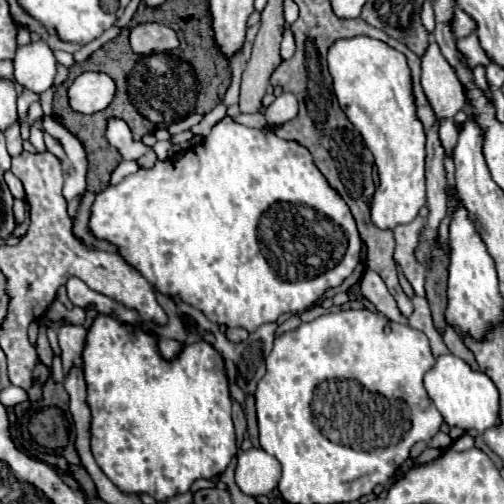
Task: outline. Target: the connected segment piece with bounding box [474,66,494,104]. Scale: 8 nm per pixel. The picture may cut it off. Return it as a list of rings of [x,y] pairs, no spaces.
[[[478,66],[478,68],[474,70],[474,86],[484,92],[484,96],[490,100],[490,104],[494,104],[494,98],[492,98],[488,80],[486,80],[486,68],[484,66]]]

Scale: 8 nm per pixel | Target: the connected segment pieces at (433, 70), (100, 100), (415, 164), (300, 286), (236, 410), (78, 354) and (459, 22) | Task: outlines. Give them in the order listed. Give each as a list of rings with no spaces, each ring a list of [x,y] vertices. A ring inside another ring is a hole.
[[[432,40],[428,42],[428,48],[426,52],[422,54],[422,88],[424,88],[424,94],[428,98],[428,104],[430,108],[434,110],[434,116],[436,116],[436,124],[438,124],[438,136],[440,136],[440,144],[446,152],[446,156],[450,156],[456,148],[456,142],[458,142],[458,128],[454,124],[454,116],[458,110],[464,108],[464,88],[462,88],[462,82],[456,74],[456,68],[450,66],[450,62],[442,56],[438,44]]]
[[[84,72],[68,89],[70,107],[79,113],[91,115],[108,108],[114,100],[116,84],[104,72]]]
[[[344,38],[334,42],[330,48],[328,68],[334,78],[334,92],[340,106],[362,134],[378,168],[380,182],[370,204],[372,224],[380,230],[394,230],[396,226],[410,224],[418,216],[418,210],[426,204],[426,136],[420,120],[416,118],[410,70],[404,54],[374,38]]]
[[[230,116],[222,118],[198,146],[186,150],[180,158],[158,160],[152,168],[140,168],[136,174],[126,176],[120,184],[116,186],[110,184],[102,192],[98,192],[90,208],[88,228],[94,238],[114,244],[118,248],[118,254],[132,268],[136,268],[160,294],[166,294],[172,300],[182,300],[198,308],[212,324],[218,326],[224,324],[226,328],[246,328],[248,332],[254,332],[258,326],[266,322],[276,322],[286,312],[300,314],[308,310],[328,288],[340,286],[354,272],[362,252],[362,242],[354,218],[350,214],[350,208],[346,206],[346,202],[342,202],[342,198],[338,198],[338,192],[328,186],[326,178],[322,178],[320,170],[314,166],[310,158],[310,152],[304,146],[298,146],[298,142],[280,140],[272,130],[248,128],[238,124]]]
[[[238,402],[232,404],[232,420],[234,420],[234,426],[236,426],[236,445],[240,447],[246,433],[246,416]]]
[[[66,324],[60,326],[58,330],[58,342],[60,342],[66,376],[74,366],[82,368],[82,352],[84,352],[86,335],[87,329],[82,325]]]
[[[454,8],[454,18],[450,22],[450,28],[452,28],[452,32],[454,32],[456,38],[464,38],[464,36],[468,36],[468,34],[474,32],[474,22],[470,22],[468,14],[464,14],[462,10]]]

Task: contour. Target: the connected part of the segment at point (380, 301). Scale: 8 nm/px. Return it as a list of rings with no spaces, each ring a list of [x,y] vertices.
[[[366,268],[364,276],[362,276],[362,280],[360,280],[360,290],[362,290],[362,296],[368,298],[368,300],[378,308],[378,312],[382,312],[388,320],[398,322],[398,324],[406,324],[406,322],[408,322],[408,320],[400,314],[400,310],[398,310],[392,294],[388,292],[384,280],[382,280],[374,270]]]

